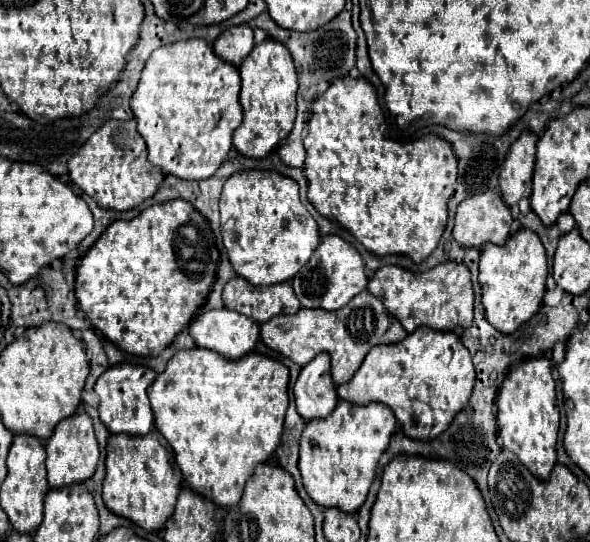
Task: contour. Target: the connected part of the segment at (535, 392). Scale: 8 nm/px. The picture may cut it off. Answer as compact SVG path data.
M546 357L528 359L508 373L496 399L498 407L498 435L502 447L516 453L524 467L538 477L548 481L552 467L556 465L556 437L560 411L556 407L556 383L552 379L552 363Z

